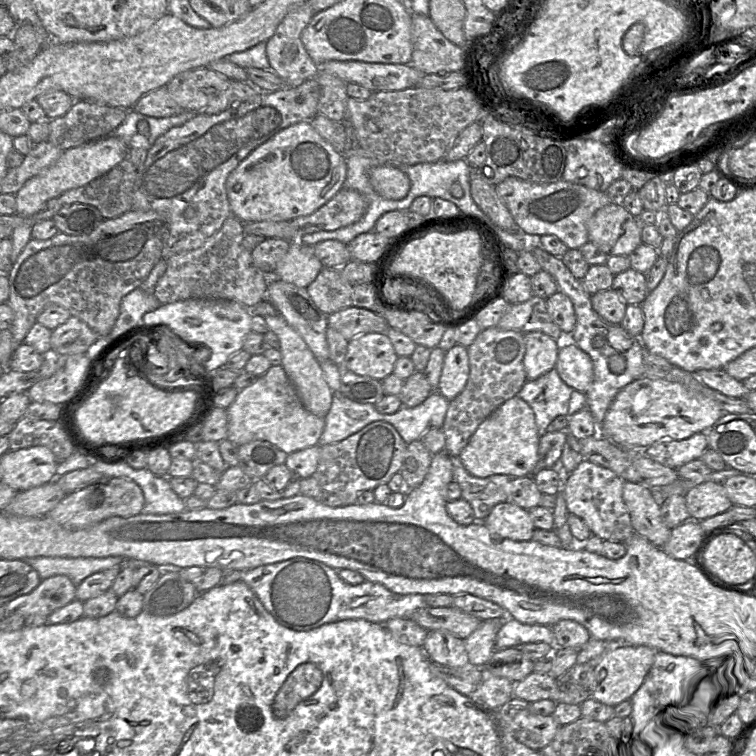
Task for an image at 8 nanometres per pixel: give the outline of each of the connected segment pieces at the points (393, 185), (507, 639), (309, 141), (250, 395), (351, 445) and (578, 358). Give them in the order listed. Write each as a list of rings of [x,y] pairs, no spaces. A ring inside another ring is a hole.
[[[379,165],[369,170],[370,183],[377,194],[390,200],[401,200],[410,191],[409,177],[395,165]]]
[[[505,616],[497,633],[495,649],[506,649],[525,643],[547,643],[554,646],[554,634],[549,626],[524,624]]]
[[[304,121],[280,131],[244,159],[227,177],[227,197],[232,215],[243,223],[292,221],[314,213],[332,199],[344,187],[346,174],[346,158],[319,135],[310,121]]]
[[[281,365],[271,366],[253,384],[239,391],[226,412],[228,440],[237,446],[254,440],[267,441],[287,455],[318,445],[325,426],[325,418],[305,409]]]
[[[383,421],[372,422],[338,443],[321,446],[318,466],[312,476],[323,491],[339,497],[344,506],[355,504],[361,492],[387,484],[394,474],[400,472],[406,447],[392,425]]]
[[[570,336],[559,348],[554,369],[573,390],[586,393],[593,381],[593,364],[587,353],[581,350]]]

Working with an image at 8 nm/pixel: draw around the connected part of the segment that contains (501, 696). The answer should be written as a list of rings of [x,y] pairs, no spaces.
[[[481,668],[475,697],[487,710],[497,711],[513,697],[513,687],[514,683],[507,678],[495,676],[486,668]]]

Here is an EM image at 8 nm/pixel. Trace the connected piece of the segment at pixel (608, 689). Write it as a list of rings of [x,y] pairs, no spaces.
[[[620,646],[609,649],[594,668],[595,688],[591,698],[611,707],[630,700],[643,684],[657,652],[660,651],[648,646]]]

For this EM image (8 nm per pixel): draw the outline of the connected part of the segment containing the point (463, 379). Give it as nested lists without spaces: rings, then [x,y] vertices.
[[[457,344],[445,352],[437,391],[451,401],[463,391],[468,378],[467,348]]]

